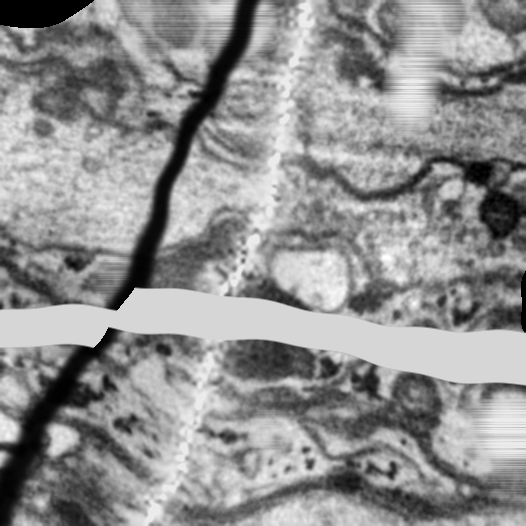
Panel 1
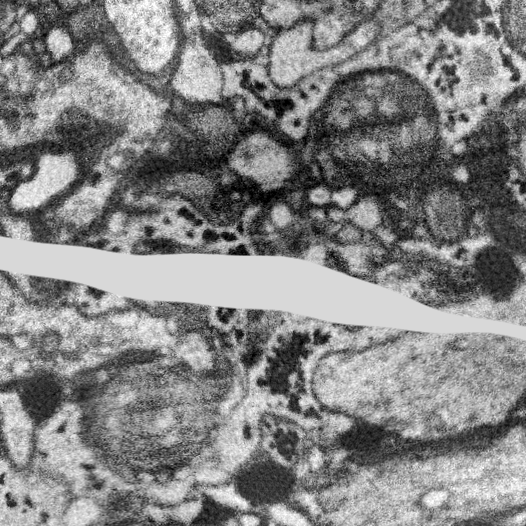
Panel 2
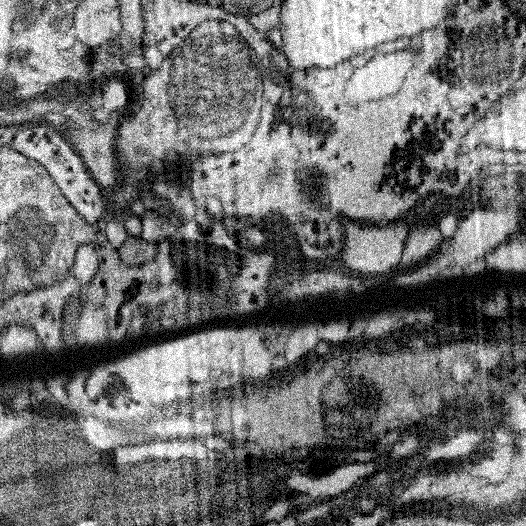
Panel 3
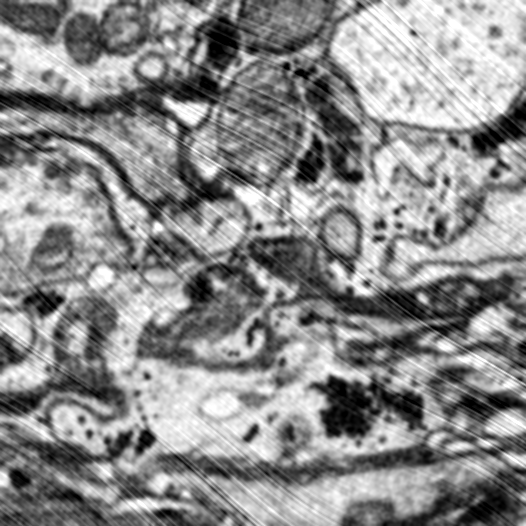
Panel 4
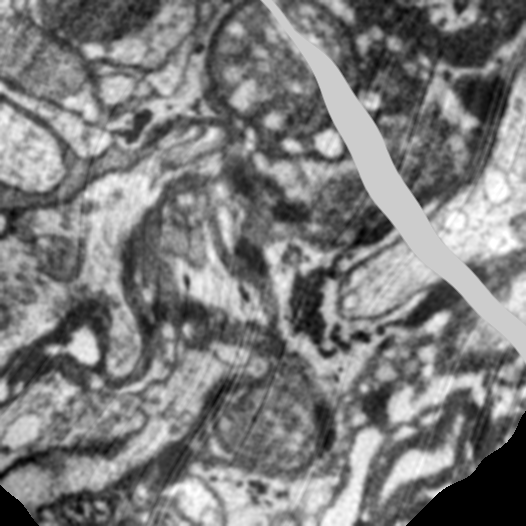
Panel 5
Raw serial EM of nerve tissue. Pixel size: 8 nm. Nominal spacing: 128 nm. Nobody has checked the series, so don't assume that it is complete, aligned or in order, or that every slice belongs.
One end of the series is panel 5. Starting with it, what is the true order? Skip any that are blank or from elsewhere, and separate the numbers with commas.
5, 2, 3, 4, 1

